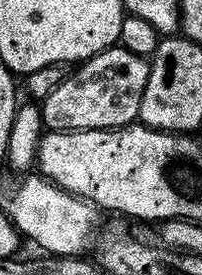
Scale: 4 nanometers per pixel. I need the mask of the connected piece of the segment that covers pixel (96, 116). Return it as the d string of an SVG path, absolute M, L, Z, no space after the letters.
M119 44L108 46L103 52L86 58L40 103L41 121L46 131L71 131L87 129L118 130L138 121L143 100L143 88L147 88L150 59L139 56Z

